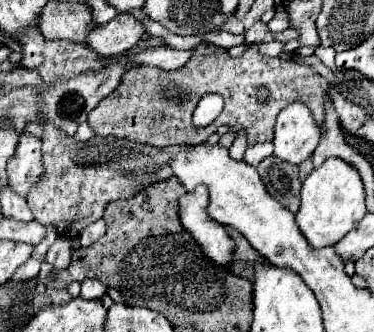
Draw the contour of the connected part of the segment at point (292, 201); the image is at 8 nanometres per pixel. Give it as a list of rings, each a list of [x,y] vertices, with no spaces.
[[[269,156],[257,166],[257,172],[267,192],[295,214],[299,210],[299,190],[301,190],[297,166],[279,160],[275,156]]]

